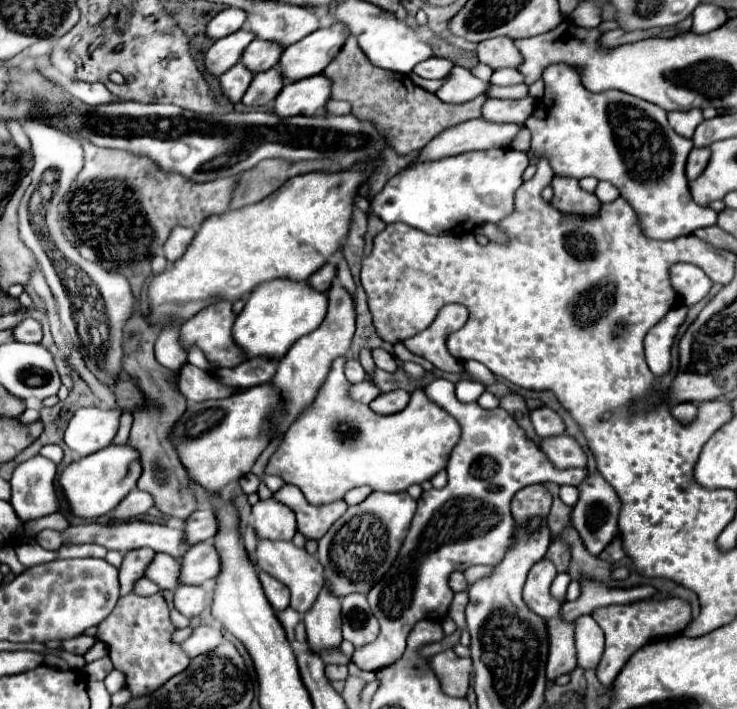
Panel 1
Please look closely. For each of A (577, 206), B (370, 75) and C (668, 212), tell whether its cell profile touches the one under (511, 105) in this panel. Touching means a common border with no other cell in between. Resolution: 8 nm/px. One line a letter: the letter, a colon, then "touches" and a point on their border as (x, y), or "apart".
A: apart
B: touches (482, 107)
C: touches (532, 113)

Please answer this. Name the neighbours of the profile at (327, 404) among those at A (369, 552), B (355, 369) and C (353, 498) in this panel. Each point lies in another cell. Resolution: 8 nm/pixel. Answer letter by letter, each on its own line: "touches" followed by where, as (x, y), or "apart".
A: touches (390, 492)
B: touches (344, 373)
C: touches (358, 486)

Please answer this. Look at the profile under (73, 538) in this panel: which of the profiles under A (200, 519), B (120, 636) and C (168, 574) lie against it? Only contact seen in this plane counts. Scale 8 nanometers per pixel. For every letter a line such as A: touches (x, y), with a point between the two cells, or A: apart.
A: touches (186, 539)
B: apart
C: touches (168, 554)

